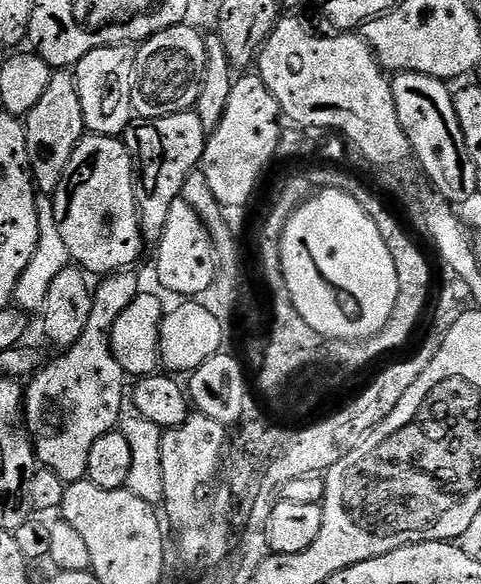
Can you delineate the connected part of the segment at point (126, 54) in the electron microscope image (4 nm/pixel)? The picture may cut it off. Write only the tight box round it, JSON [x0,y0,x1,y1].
[75,43,137,137]

